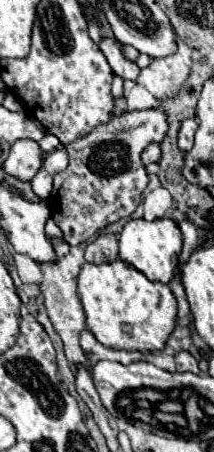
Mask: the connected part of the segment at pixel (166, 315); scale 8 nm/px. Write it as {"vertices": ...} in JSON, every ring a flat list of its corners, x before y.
{"vertices":[[115,259,109,263,85,263,77,277,77,289,85,307,87,327,103,345,143,353,165,347,177,317,177,301,169,285,149,281,129,263]]}

